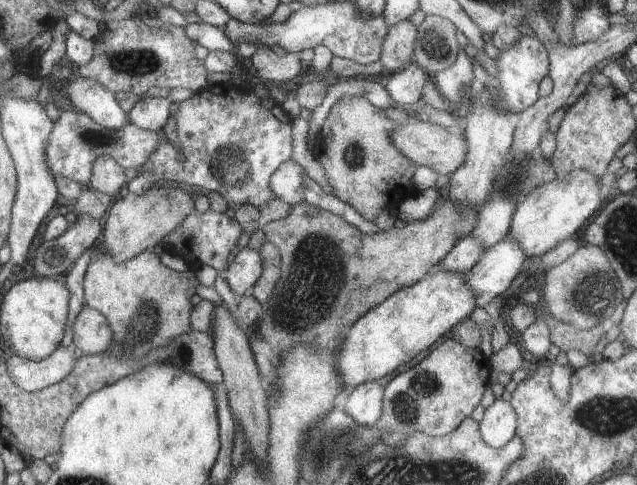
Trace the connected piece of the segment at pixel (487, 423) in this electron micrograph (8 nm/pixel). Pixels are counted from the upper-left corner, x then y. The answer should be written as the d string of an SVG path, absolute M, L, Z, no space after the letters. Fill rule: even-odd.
M496 399L484 411L480 423L482 438L494 449L501 449L513 439L517 424L514 407L504 399Z

